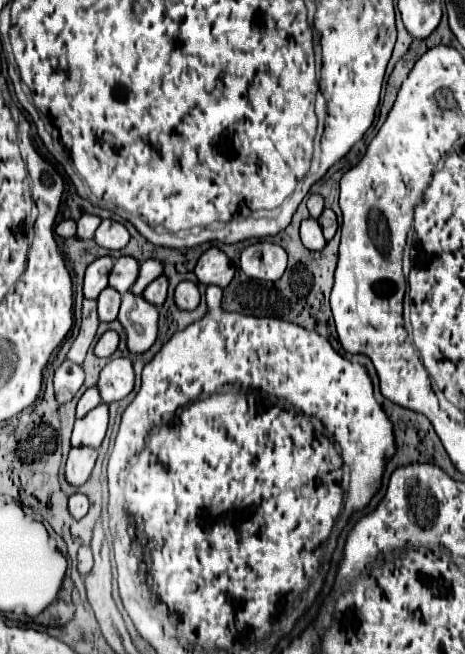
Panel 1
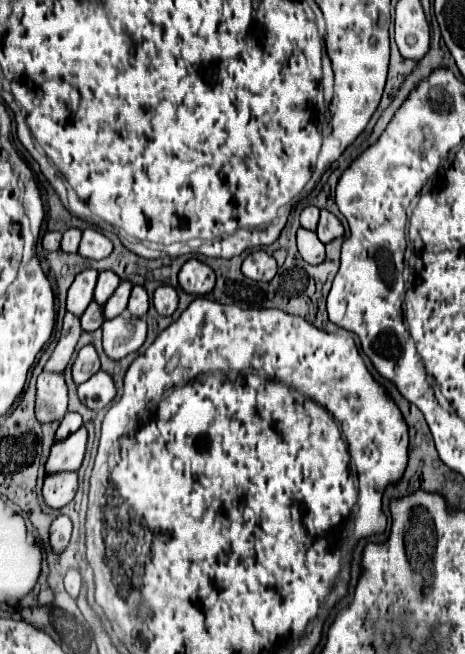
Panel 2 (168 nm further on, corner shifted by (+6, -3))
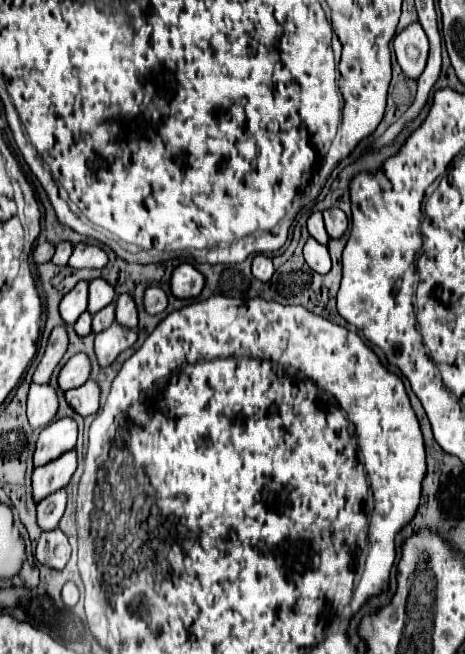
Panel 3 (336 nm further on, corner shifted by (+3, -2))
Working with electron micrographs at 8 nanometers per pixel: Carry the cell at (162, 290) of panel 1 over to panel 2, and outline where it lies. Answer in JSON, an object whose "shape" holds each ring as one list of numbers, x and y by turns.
{"shape":[[134,286,130,292,130,300,128,300,128,312,136,318,142,318,148,310,148,294,144,288]]}

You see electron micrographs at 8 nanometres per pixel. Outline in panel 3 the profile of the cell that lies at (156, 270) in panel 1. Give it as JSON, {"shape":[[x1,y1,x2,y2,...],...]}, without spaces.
{"shape":[[115,301,109,303,109,305,103,307,99,313,93,315,93,331,99,333,99,331,107,329,113,321,115,321]]}

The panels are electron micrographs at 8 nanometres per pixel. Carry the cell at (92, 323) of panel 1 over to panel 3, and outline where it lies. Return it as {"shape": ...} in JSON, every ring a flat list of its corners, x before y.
{"shape":[[55,327,51,331,51,337,49,337,49,343,47,343,47,349,45,349,45,355,33,375,33,381,35,383,47,383,55,371,55,367,59,365,59,361,63,359,65,351,69,347,69,335,65,331,65,327]]}

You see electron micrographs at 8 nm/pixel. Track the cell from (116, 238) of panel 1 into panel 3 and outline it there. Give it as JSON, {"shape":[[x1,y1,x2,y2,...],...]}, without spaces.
{"shape":[[77,243,75,249,73,249,73,255,69,259,69,265,75,267,75,269,83,269,83,267,101,269,101,267,107,265,107,253,97,245]]}

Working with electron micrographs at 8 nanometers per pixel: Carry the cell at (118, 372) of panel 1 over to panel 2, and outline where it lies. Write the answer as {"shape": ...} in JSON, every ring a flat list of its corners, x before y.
{"shape":[[96,372,88,382,78,386,78,398,90,410,102,410,116,396,116,388,112,378,106,372]]}

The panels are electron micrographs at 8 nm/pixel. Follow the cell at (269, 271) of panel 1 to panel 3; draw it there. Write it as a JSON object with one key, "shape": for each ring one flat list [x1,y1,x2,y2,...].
{"shape":[[255,255,253,259,253,275,259,279,259,281,269,281,271,275,273,275,273,263,267,255]]}

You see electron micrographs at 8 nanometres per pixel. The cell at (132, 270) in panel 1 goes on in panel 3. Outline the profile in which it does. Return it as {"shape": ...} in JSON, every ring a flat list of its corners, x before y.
{"shape":[[93,279,89,283,89,313,97,313,107,307,115,297,115,289,105,279]]}

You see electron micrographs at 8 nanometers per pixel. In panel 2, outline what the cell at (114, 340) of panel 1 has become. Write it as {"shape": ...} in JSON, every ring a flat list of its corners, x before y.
{"shape":[[84,346,72,364,72,380,74,384,82,384,90,380,90,376,94,376,98,370,100,370,100,360,94,346]]}

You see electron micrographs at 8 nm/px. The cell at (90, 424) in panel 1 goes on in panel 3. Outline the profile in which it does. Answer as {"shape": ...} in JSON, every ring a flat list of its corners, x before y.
{"shape":[[75,449,59,455,47,465,35,467,33,471,33,497,35,501,51,495,53,491,65,487,77,469,77,453]]}

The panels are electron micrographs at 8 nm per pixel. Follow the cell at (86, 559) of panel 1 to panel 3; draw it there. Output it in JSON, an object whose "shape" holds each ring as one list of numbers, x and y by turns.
{"shape":[[71,581,65,583,61,597,63,597,63,603,65,603,67,607,73,607,73,605,79,601,79,589,77,589,77,585,71,583]]}

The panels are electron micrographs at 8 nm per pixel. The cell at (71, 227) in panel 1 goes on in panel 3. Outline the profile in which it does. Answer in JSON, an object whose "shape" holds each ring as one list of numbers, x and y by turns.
{"shape":[[39,239,35,245,35,251,33,251,33,257,37,263,43,263,43,261,51,261,53,253,55,253,55,245,47,239]]}

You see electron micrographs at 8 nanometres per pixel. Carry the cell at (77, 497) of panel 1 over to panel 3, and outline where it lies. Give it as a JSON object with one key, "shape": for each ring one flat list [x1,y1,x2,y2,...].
{"shape":[[57,527,55,531,43,531,37,543,35,557,39,563,51,569,63,569,71,557,71,545,67,535]]}

